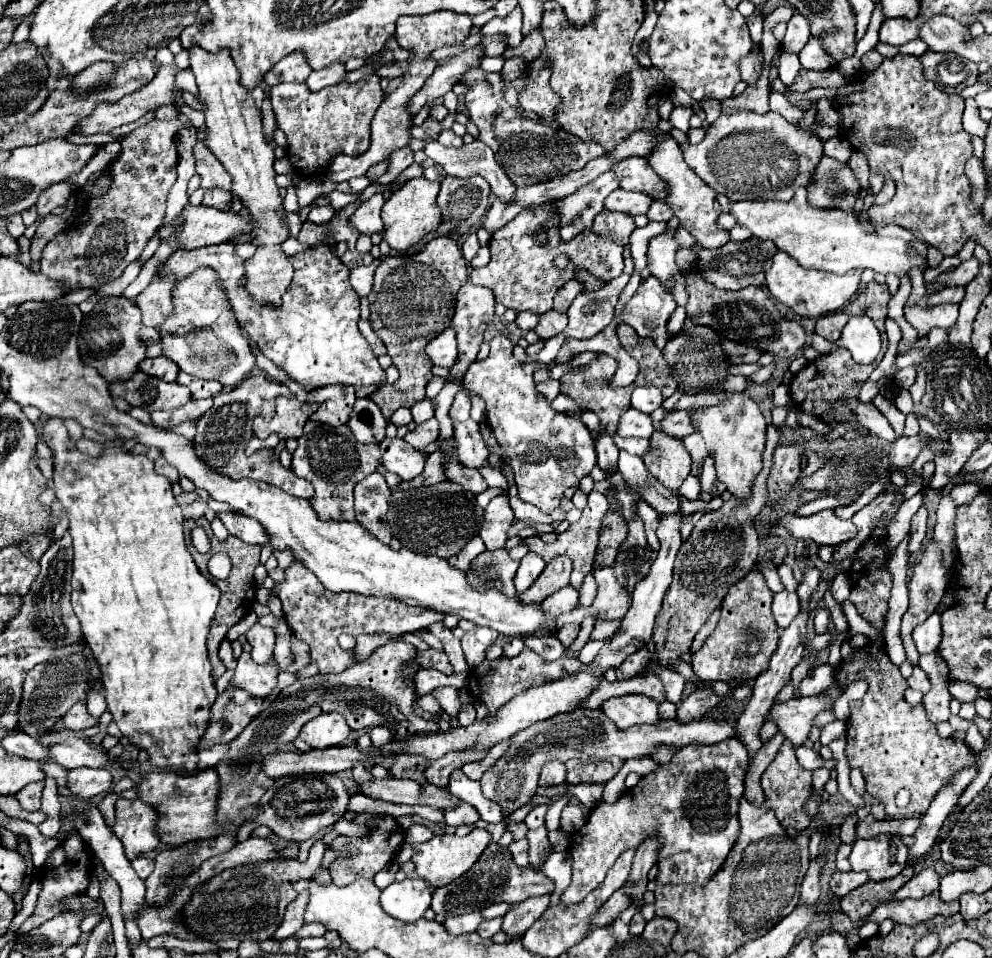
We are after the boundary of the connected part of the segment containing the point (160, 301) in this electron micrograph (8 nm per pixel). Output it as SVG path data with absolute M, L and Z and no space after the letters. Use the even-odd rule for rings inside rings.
M158 280L150 282L150 286L138 294L136 306L142 310L142 324L144 326L158 326L166 320L166 316L172 312L172 282Z

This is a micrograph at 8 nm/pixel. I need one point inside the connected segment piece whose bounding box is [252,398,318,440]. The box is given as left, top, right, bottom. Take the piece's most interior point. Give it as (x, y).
(291, 414)

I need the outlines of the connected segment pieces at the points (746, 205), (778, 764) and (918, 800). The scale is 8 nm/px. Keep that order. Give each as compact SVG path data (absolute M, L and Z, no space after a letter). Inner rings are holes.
M798 188L788 202L732 202L730 214L736 216L740 226L750 228L752 234L762 240L772 240L778 250L788 252L804 268L832 274L844 274L852 268L870 268L878 274L894 274L898 278L910 276L912 268L920 268L922 272L930 268L928 260L902 238L882 238L868 232L854 214L846 214L844 210L810 206L806 188Z
M786 738L782 748L778 750L776 758L770 762L770 766L766 768L766 772L762 774L762 788L766 792L766 806L770 806L770 810L774 810L778 822L784 828L792 828L796 832L806 832L814 820L814 816L804 812L804 804L812 794L812 772L804 770L798 760L796 760L796 752L792 742Z
M868 640L864 648L854 650L850 658L842 660L840 666L834 668L834 680L842 690L856 680L868 682L864 698L850 702L850 718L846 722L848 744L844 750L850 768L862 770L866 792L884 804L890 818L926 814L934 794L938 794L938 790L942 790L960 768L970 766L976 752L964 740L940 738L936 728L924 716L924 706L910 706L904 700L908 684L898 666L894 666L886 656L884 642ZM902 788L910 792L910 804L898 810L894 798Z

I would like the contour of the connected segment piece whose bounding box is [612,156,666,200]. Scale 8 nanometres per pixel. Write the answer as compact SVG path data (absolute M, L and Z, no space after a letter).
M634 156L634 158L624 158L618 160L612 166L616 180L620 184L622 190L636 190L636 192L644 192L654 200L666 200L666 192L658 192L656 186L662 182L662 178L658 178L658 174L654 174L654 170L650 170L650 164L646 162L646 158Z

